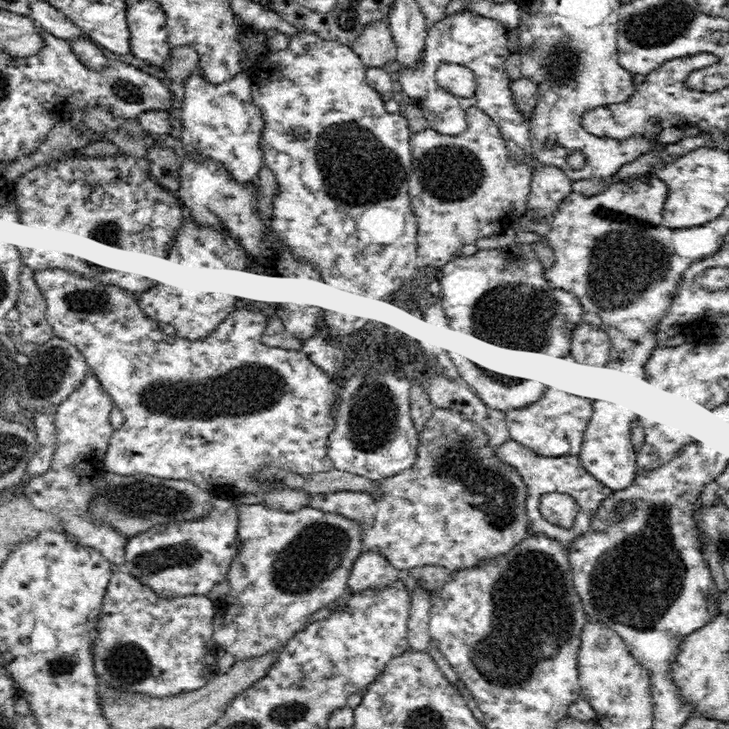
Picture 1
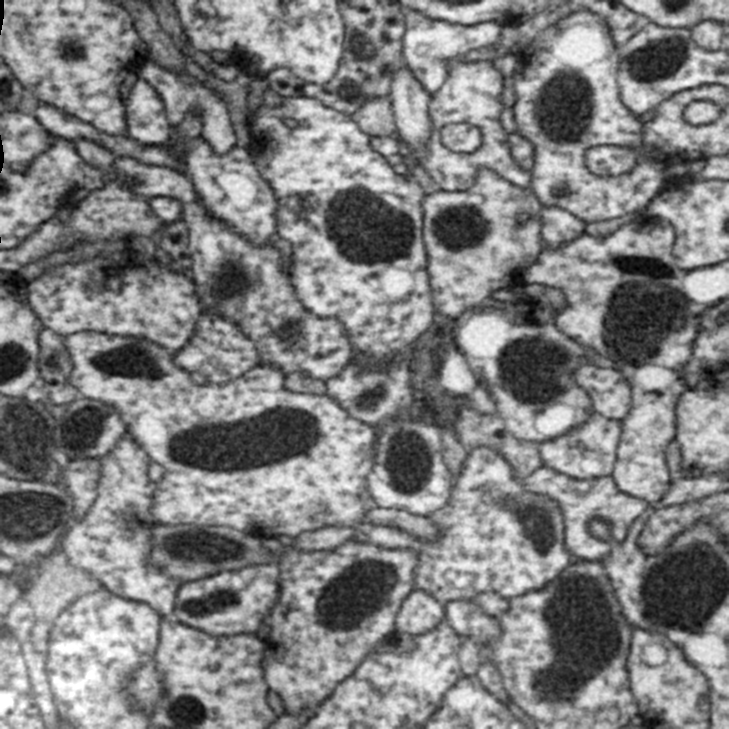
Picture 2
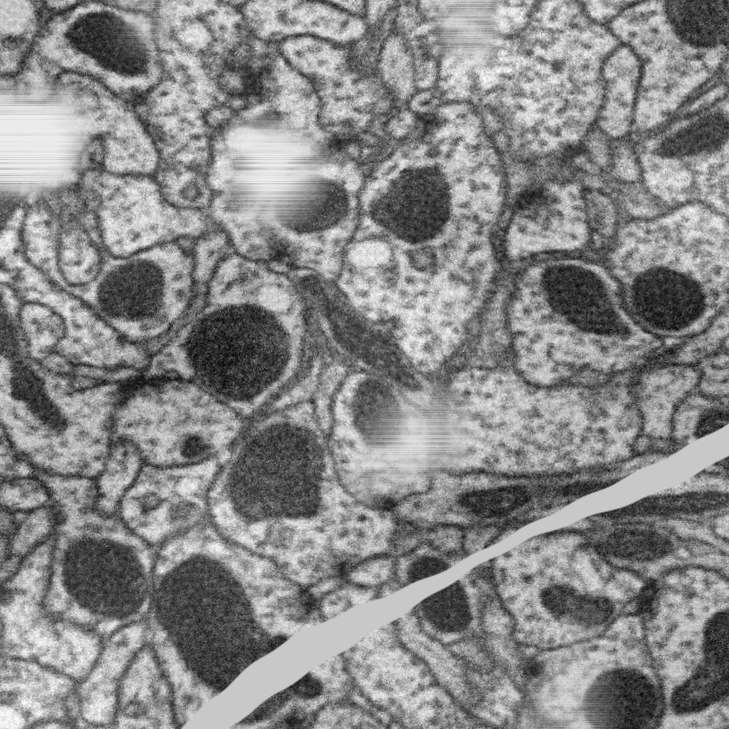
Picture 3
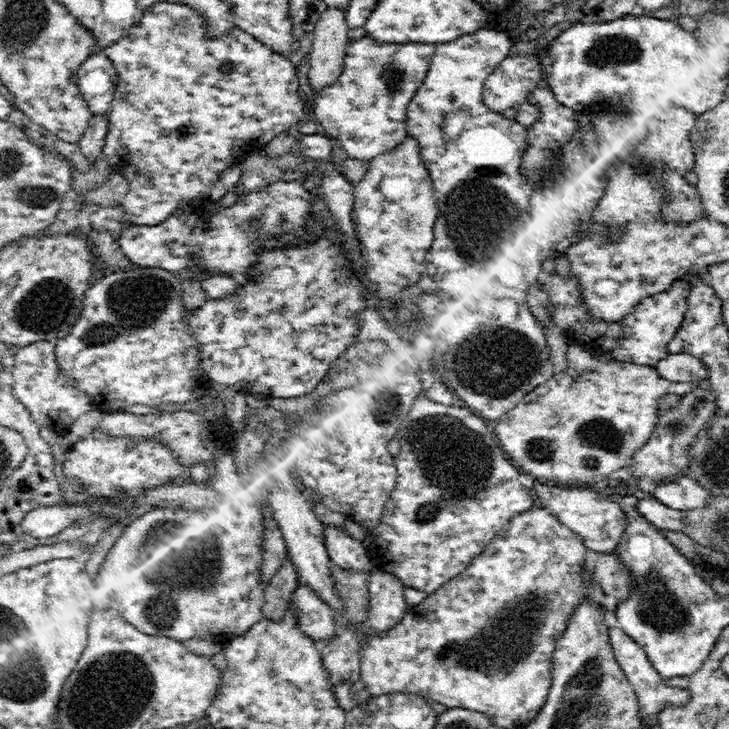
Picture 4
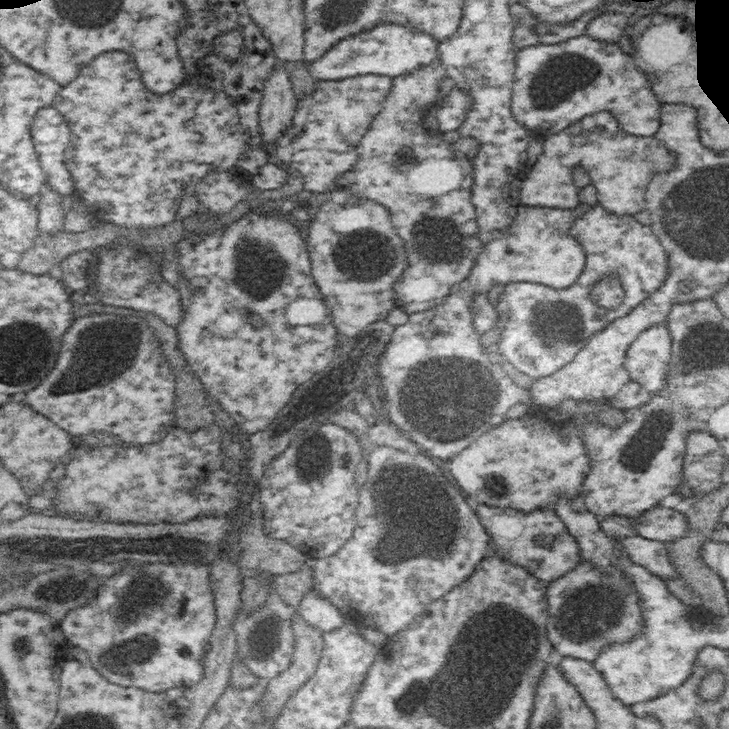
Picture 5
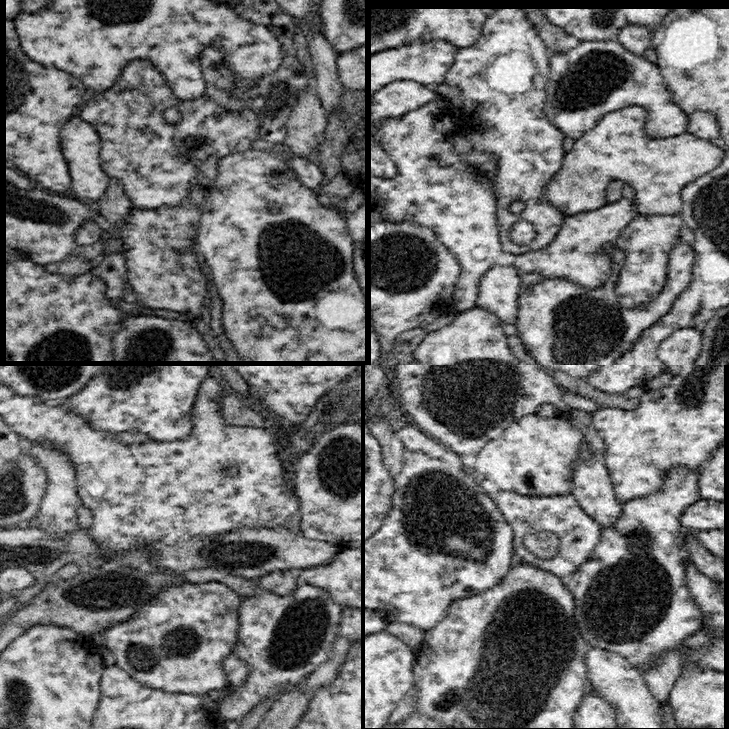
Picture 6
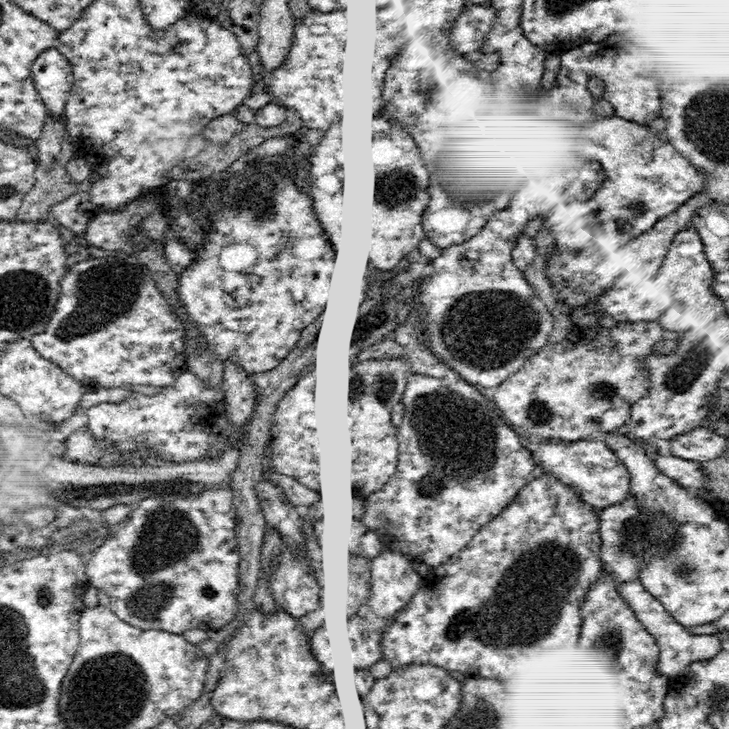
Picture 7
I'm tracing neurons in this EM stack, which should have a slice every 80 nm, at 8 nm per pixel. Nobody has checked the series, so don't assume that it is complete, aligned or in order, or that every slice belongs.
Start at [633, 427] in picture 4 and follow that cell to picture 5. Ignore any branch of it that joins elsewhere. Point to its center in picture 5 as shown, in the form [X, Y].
[528, 462]

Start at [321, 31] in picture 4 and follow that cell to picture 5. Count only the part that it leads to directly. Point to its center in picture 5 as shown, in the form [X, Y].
[279, 106]

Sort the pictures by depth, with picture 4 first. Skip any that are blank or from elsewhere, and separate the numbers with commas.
4, 7, 5, 3, 6, 1, 2

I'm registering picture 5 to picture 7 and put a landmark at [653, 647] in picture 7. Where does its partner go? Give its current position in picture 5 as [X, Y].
[598, 724]

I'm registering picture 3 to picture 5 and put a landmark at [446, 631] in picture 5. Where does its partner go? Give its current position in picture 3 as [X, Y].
[248, 585]

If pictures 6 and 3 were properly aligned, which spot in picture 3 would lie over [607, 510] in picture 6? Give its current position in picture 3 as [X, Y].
[115, 481]

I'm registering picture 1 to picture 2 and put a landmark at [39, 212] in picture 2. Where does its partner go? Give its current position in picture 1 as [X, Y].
[32, 119]

